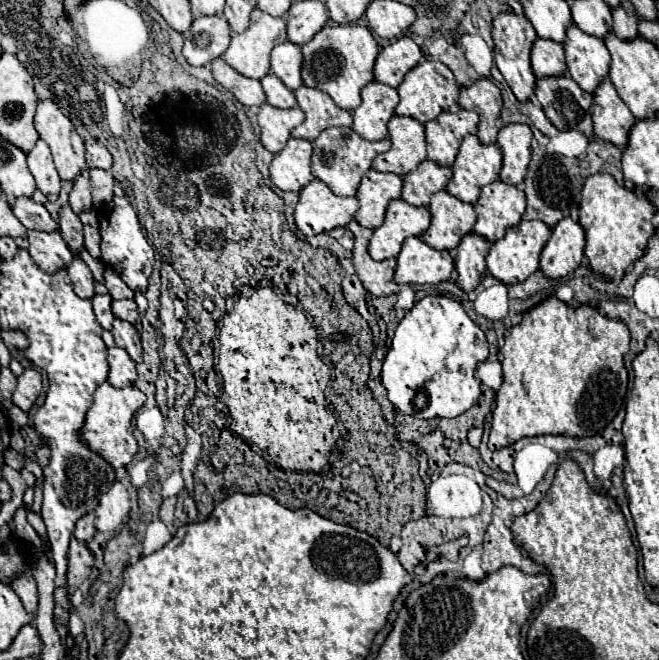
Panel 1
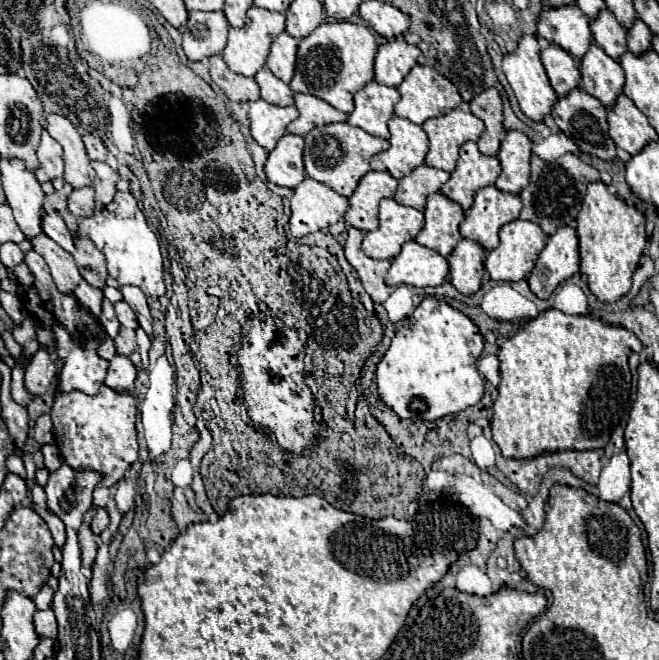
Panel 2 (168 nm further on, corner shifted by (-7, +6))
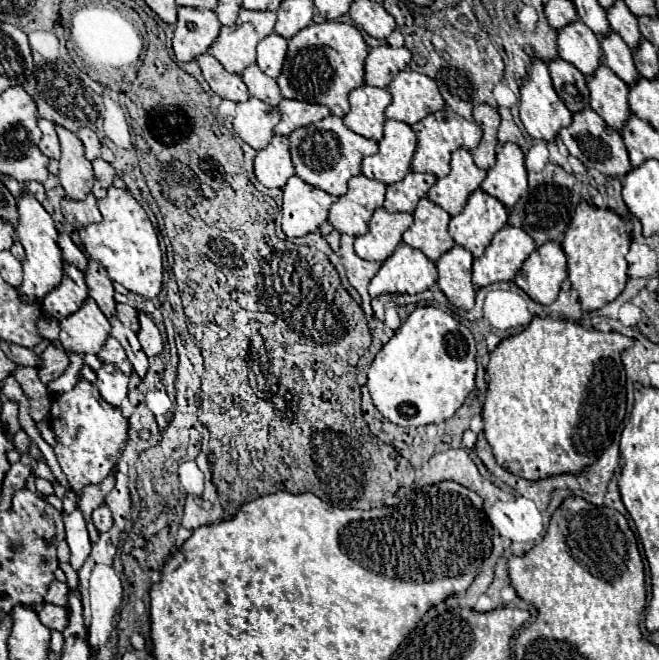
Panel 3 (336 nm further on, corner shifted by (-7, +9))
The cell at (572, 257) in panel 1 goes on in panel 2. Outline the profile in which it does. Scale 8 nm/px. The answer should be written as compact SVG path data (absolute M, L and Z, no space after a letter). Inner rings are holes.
M560 226L560 230L556 230L556 234L548 236L546 246L542 248L542 252L538 254L538 262L534 266L534 270L528 276L528 284L530 290L538 296L538 298L548 298L552 294L552 290L564 282L566 278L570 278L572 274L576 274L580 270L580 240L576 238L576 230L570 226Z

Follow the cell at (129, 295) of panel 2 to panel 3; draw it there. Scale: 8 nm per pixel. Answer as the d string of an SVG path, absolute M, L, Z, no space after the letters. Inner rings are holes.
M140 313L140 333L138 333L138 341L142 345L142 351L148 357L156 357L162 353L164 349L164 341L160 337L158 327L152 323L152 319L146 313Z

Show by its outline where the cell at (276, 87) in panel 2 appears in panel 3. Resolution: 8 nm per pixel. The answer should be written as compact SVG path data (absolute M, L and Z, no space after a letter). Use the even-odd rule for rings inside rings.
M258 65L246 67L240 77L242 77L242 81L246 83L246 87L248 87L248 91L250 91L252 97L256 97L256 99L268 103L270 107L276 107L276 105L280 103L282 95L280 95L278 83L276 83L272 77L264 75Z

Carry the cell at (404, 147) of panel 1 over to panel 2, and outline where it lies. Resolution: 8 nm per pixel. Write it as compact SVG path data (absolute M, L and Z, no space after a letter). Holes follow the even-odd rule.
M400 116L390 118L388 130L392 134L390 148L376 154L370 160L370 166L372 170L388 172L400 180L414 168L424 164L424 158L428 154L428 136L424 134L422 126Z

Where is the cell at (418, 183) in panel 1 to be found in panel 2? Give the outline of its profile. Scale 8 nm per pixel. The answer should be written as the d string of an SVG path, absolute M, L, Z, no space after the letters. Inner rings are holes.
M422 164L416 170L412 170L412 174L398 180L398 190L394 194L394 200L404 206L424 210L426 198L432 192L438 192L446 184L448 178L450 174L446 170Z

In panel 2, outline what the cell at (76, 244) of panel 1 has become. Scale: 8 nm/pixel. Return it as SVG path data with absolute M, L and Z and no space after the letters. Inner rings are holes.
M80 232L74 234L74 246L76 246L74 260L82 278L96 288L104 288L108 276L104 254L94 246L90 238L84 238Z

